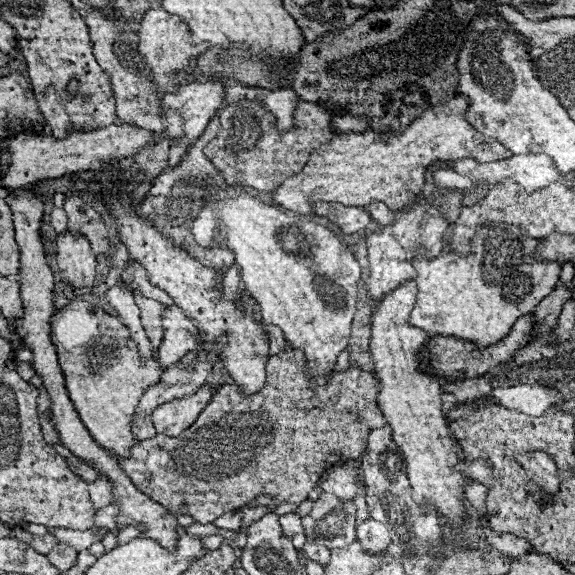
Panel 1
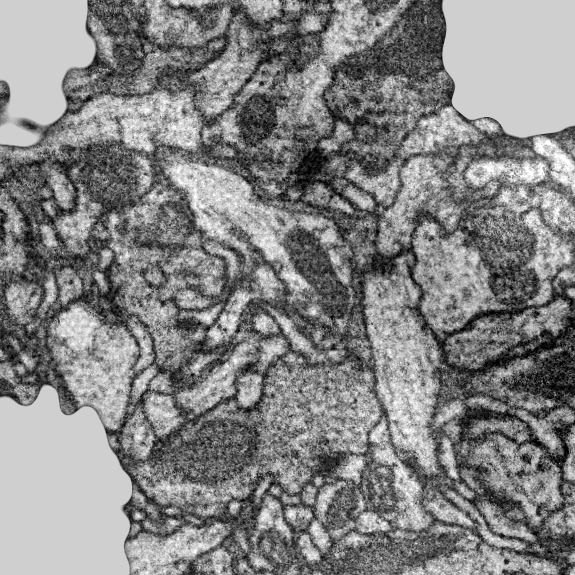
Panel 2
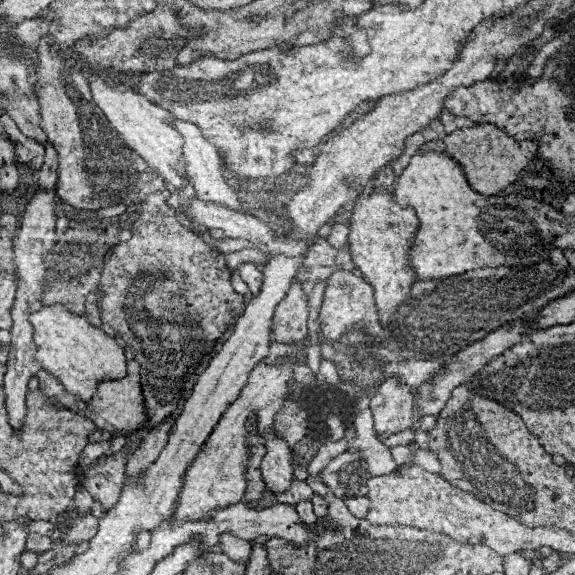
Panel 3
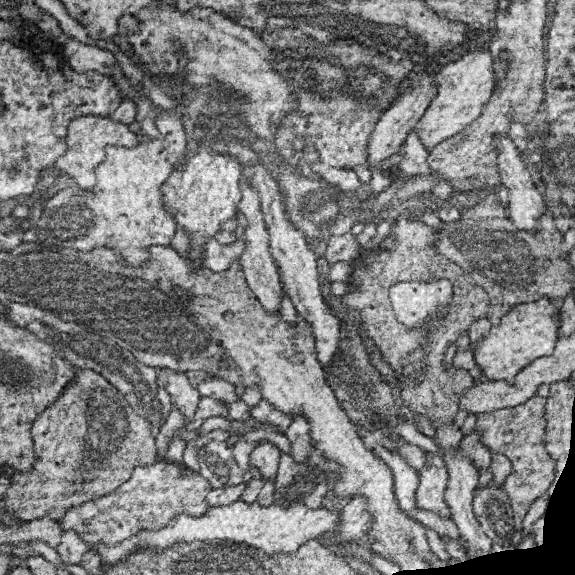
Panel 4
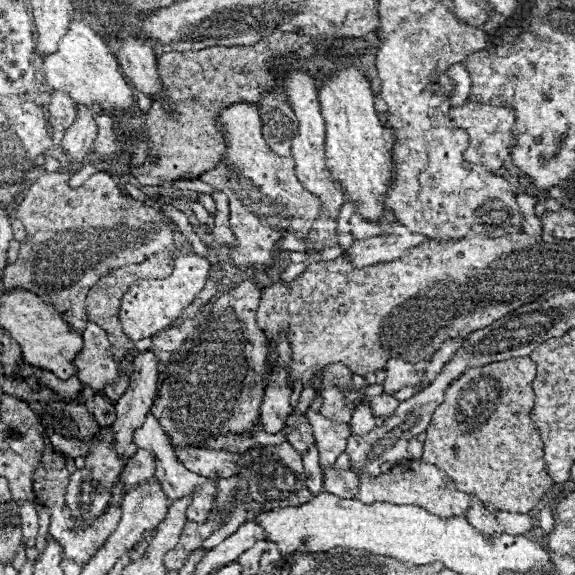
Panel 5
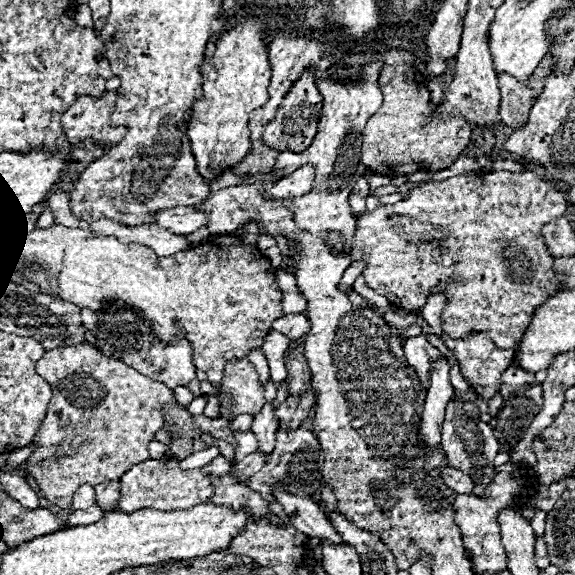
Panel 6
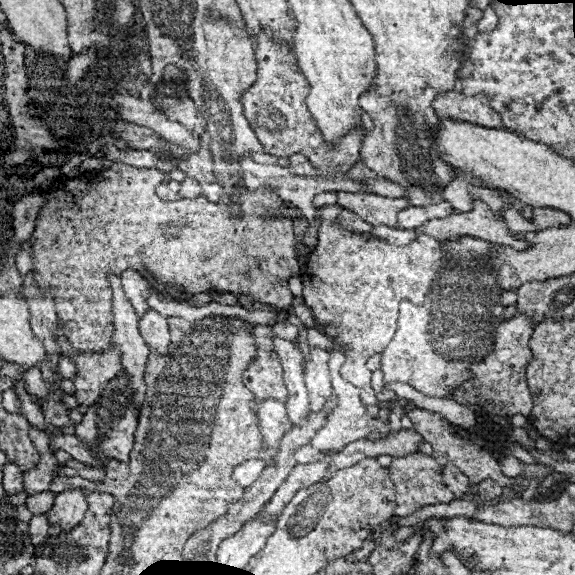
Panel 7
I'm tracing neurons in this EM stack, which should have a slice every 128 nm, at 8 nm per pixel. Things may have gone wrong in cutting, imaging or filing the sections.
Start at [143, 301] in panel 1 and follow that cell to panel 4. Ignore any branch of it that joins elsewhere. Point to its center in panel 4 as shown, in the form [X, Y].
[415, 355]

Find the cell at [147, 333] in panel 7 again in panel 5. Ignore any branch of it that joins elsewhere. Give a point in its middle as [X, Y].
[130, 411]

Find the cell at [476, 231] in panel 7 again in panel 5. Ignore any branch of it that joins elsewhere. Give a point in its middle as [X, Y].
[393, 243]

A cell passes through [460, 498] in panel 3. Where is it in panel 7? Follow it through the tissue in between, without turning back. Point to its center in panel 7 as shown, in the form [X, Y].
[418, 482]

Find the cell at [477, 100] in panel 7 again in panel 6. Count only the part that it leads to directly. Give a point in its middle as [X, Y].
[89, 119]

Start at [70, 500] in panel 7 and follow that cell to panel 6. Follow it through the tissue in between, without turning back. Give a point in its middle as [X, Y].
[517, 535]

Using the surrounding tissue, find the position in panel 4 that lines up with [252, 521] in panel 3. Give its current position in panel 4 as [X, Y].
[322, 521]

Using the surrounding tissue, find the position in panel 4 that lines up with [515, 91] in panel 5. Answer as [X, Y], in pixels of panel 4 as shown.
[59, 91]

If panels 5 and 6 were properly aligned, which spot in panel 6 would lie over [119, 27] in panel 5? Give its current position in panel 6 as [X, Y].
[455, 27]

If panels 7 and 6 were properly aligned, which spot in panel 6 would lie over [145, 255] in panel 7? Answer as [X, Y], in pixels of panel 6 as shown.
[429, 255]

